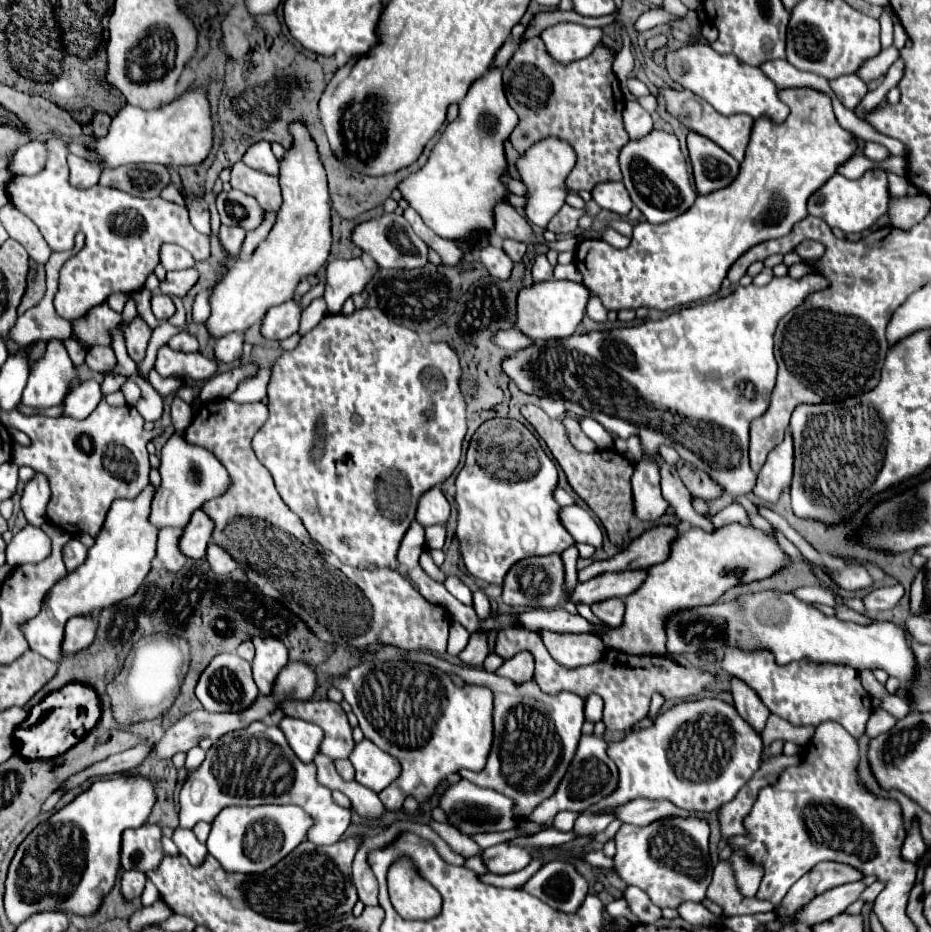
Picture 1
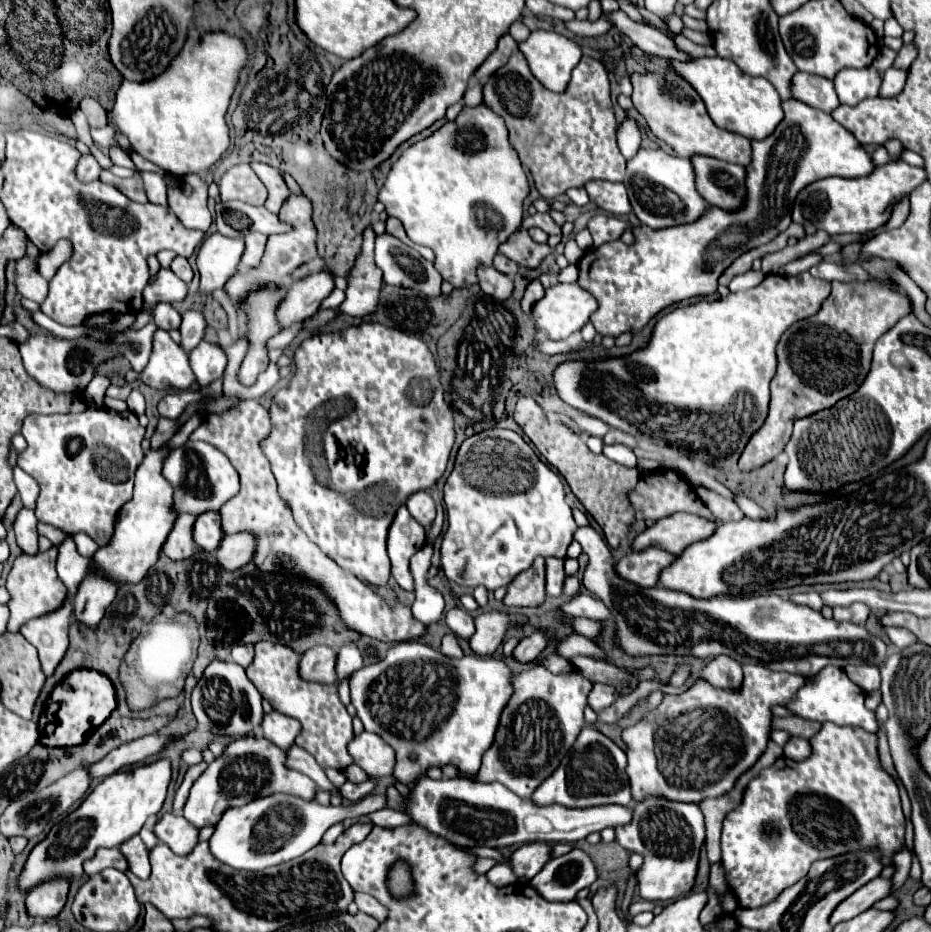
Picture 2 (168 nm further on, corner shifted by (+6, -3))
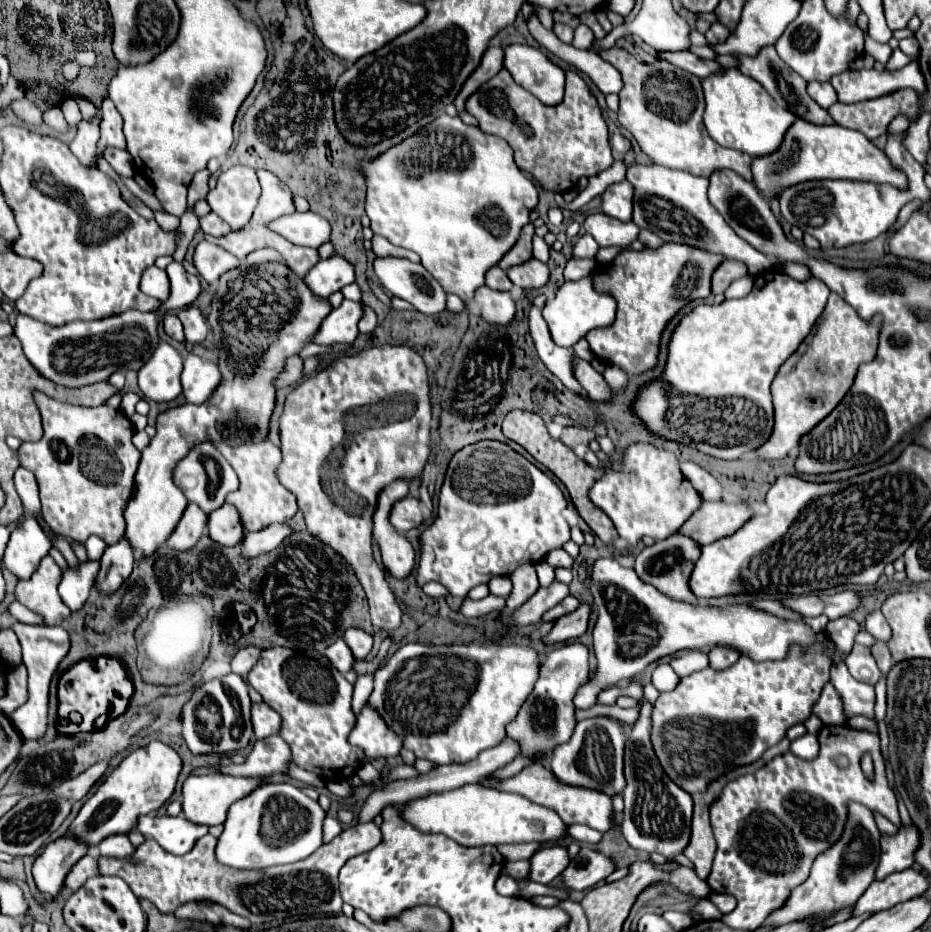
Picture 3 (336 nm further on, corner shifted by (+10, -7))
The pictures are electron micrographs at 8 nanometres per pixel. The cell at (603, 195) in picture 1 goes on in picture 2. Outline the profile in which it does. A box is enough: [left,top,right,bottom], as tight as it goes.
[586,180,630,216]

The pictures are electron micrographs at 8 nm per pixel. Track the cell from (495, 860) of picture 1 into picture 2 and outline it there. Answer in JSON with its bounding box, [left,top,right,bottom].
[510,842,552,880]

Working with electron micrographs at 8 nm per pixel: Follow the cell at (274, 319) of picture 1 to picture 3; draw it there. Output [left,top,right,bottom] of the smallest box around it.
[304,256,354,298]

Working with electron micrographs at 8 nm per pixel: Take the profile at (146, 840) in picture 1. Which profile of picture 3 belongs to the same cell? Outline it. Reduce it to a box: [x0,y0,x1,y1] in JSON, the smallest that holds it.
[66,852,100,890]

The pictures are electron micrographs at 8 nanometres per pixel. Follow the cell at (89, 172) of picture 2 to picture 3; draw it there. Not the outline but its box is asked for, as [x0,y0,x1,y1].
[70,116,100,168]

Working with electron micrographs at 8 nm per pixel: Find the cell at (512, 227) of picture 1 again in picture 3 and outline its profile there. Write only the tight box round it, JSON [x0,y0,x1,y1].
[508,258,548,288]

